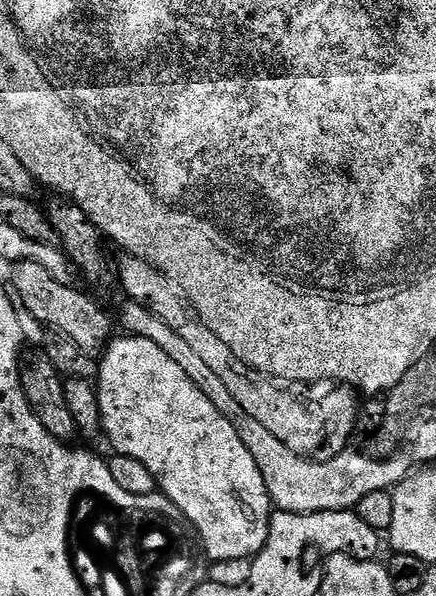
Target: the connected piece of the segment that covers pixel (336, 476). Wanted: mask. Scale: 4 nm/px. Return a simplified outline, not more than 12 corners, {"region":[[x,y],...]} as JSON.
{"region":[[140,302],[127,335],[152,340],[216,404],[283,514],[353,511],[415,469],[347,452],[298,458],[228,393],[190,345]]}

